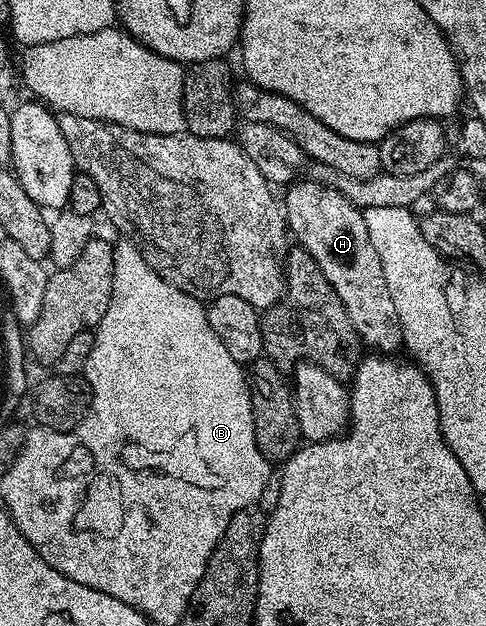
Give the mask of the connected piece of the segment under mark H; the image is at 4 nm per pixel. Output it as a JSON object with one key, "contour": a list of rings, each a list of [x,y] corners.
{"contour":[[[296,181],[282,195],[282,210],[286,226],[295,242],[317,263],[320,272],[332,286],[350,317],[350,325],[357,331],[365,348],[391,356],[406,343],[404,331],[394,310],[386,273],[382,273],[380,251],[374,249],[366,229],[364,211],[350,202],[327,182],[300,183]]]}

